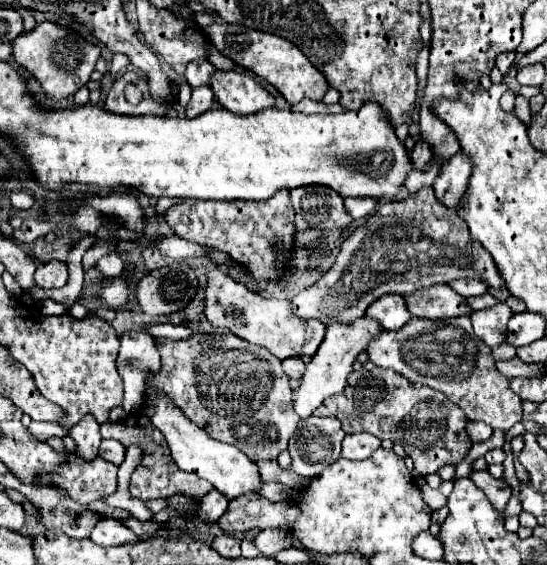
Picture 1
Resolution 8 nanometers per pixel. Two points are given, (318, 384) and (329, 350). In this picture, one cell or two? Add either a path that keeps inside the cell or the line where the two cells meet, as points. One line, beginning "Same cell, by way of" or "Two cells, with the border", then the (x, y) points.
Same cell, by way of (318, 381)

